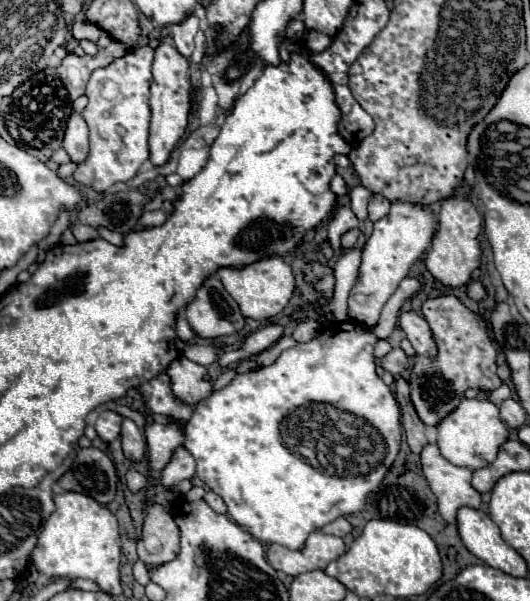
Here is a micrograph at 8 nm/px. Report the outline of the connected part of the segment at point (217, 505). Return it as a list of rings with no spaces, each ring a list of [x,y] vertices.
[[[208,490],[208,492],[206,492],[206,502],[210,504],[210,508],[212,508],[214,512],[220,512],[220,514],[226,512],[226,504],[224,504],[224,500],[222,500],[216,492]]]

